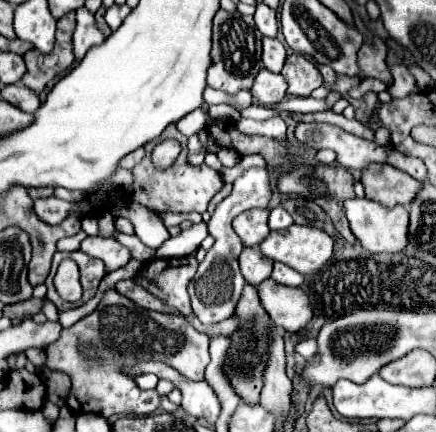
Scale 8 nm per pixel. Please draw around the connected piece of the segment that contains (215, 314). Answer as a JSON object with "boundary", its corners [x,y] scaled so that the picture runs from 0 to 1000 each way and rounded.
{"boundary":[[[571,391],[562,396],[548,414],[539,414],[534,424],[534,442],[525,456],[516,456],[489,488],[484,507],[479,507],[479,544],[493,549],[493,567],[475,581],[475,595],[466,609],[456,609],[456,623],[447,632],[447,641],[433,650],[429,669],[438,683],[438,706],[443,706],[443,725],[452,729],[452,738],[461,748],[502,748],[521,734],[530,734],[539,725],[539,706],[548,697],[548,683],[557,674],[562,646],[548,627],[548,586],[557,581],[557,563],[548,558],[548,549],[539,544],[530,512],[580,479],[599,479],[608,484],[612,470],[622,461],[622,438],[617,438],[617,405],[612,391]]]}

